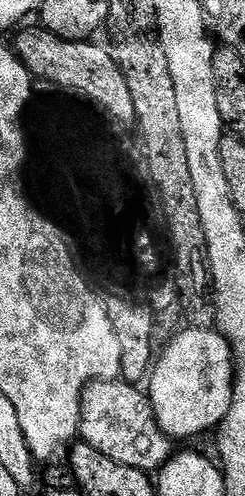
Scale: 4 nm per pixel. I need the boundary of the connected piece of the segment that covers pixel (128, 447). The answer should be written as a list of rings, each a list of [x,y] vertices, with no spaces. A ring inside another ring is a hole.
[[[123,379],[91,381],[80,396],[80,431],[83,444],[102,451],[114,463],[156,471],[173,456],[173,442],[158,425],[147,392]]]

